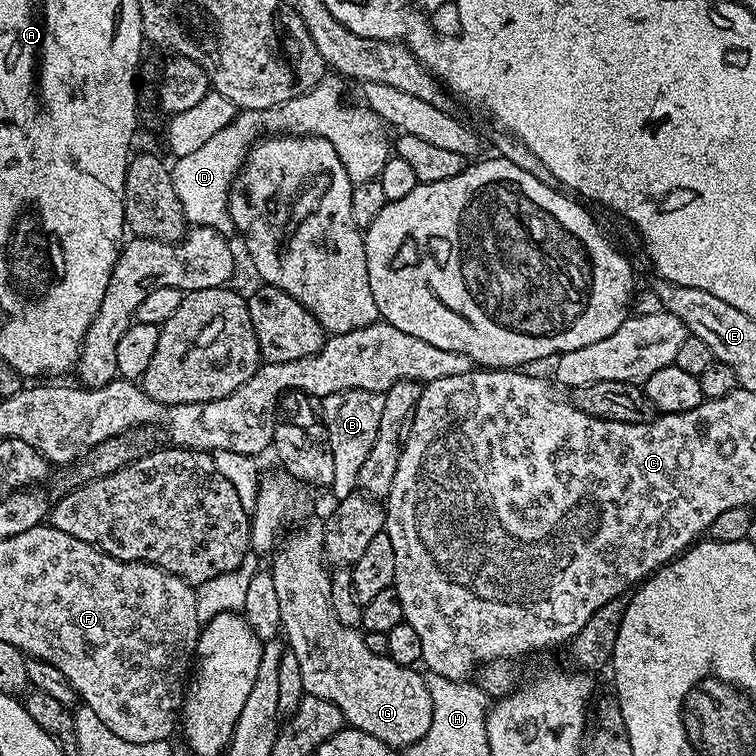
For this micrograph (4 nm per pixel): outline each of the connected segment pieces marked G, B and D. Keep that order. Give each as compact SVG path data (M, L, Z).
M319 527L304 528L286 540L275 549L270 571L274 578L274 590L278 593L282 636L287 651L298 658L305 693L314 698L326 698L326 702L334 702L334 706L342 710L347 727L362 730L392 748L403 750L418 742L426 730L430 730L430 722L434 718L427 679L423 675L420 677L415 667L398 665L388 655L373 654L357 629L347 628L338 622L332 609L332 572L326 563L324 534Z
M342 390L319 401L320 412L324 415L324 428L328 431L326 447L334 458L334 482L330 492L336 500L344 500L357 491L358 470L362 470L366 457L378 438L378 421L382 419L384 398L381 393L370 390Z
M328 74L320 83L312 88L301 91L299 96L290 102L281 104L278 108L268 108L265 112L241 111L235 120L226 126L226 130L218 130L214 138L209 138L201 148L194 150L191 154L175 157L170 168L170 175L174 182L174 194L178 194L178 202L182 202L182 212L187 218L189 225L198 228L213 228L225 234L233 231L232 219L228 213L228 191L232 188L234 178L244 165L244 159L248 157L248 149L261 139L265 134L291 134L294 136L321 136L335 143L338 150L338 158L346 166L348 176L353 184L361 184L367 180L375 180L380 175L383 166L390 157L390 138L388 140L386 126L370 111L361 110L355 112L352 108L344 105L345 81L339 75Z

